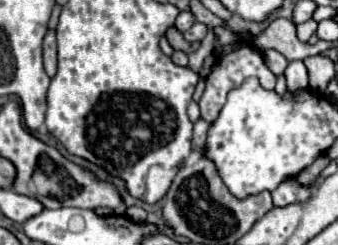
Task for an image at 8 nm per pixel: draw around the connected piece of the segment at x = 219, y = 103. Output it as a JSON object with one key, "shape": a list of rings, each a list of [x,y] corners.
{"shape":[[[243,43],[243,45],[235,47],[233,51],[221,55],[221,57],[215,61],[215,65],[213,65],[213,69],[211,69],[211,73],[209,73],[209,77],[205,79],[205,93],[203,93],[201,101],[199,101],[201,117],[203,117],[207,123],[213,123],[213,121],[219,117],[219,111],[223,109],[223,105],[225,105],[225,101],[227,101],[227,93],[229,93],[231,89],[241,87],[243,81],[247,81],[249,77],[257,77],[259,83],[261,83],[261,87],[267,89],[267,91],[271,91],[271,89],[275,87],[275,81],[277,81],[277,77],[275,77],[275,75],[271,73],[271,69],[265,65],[261,51],[255,49],[253,45],[249,47],[247,43]]]}

